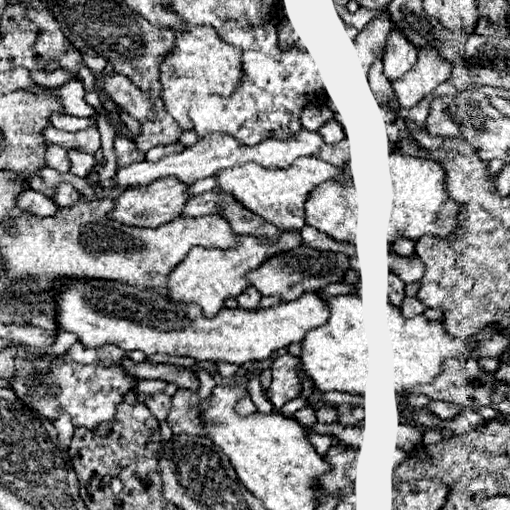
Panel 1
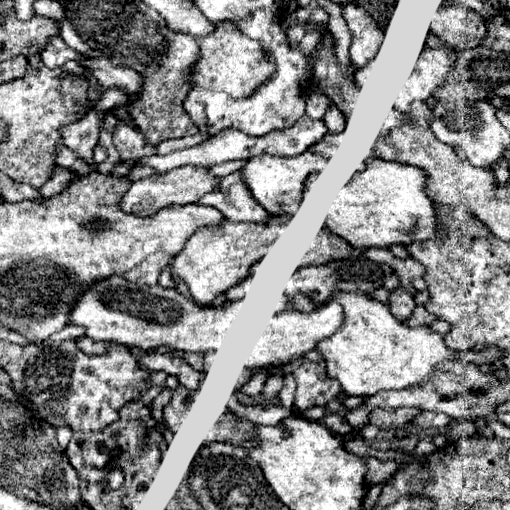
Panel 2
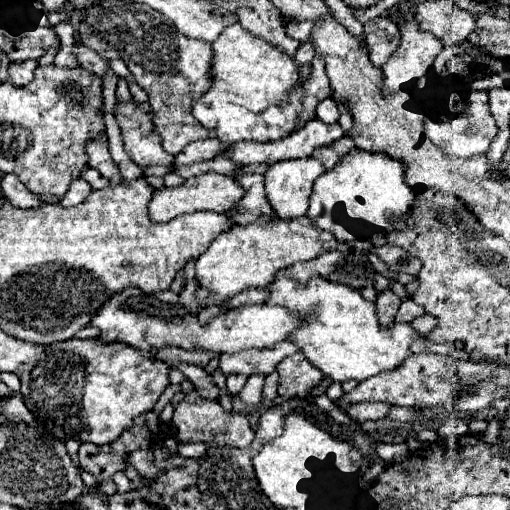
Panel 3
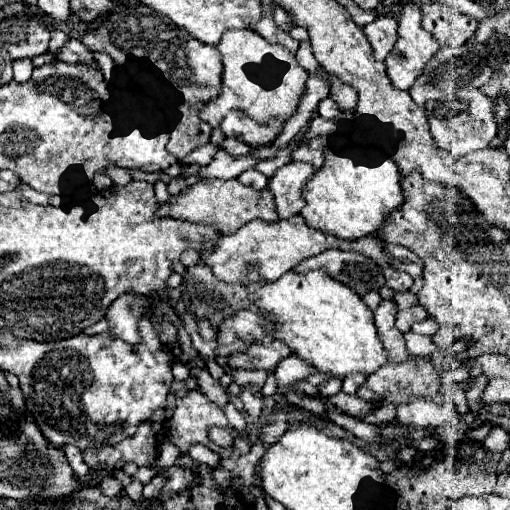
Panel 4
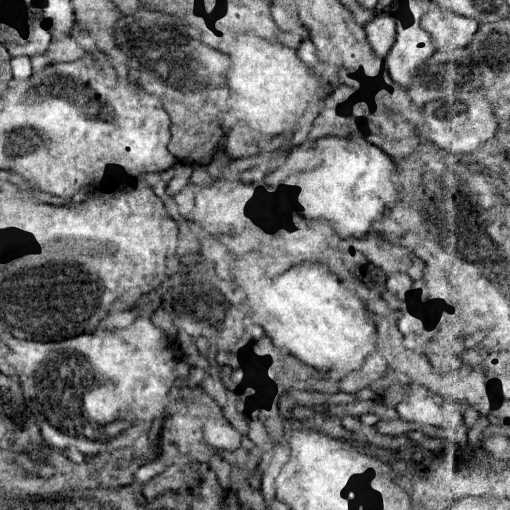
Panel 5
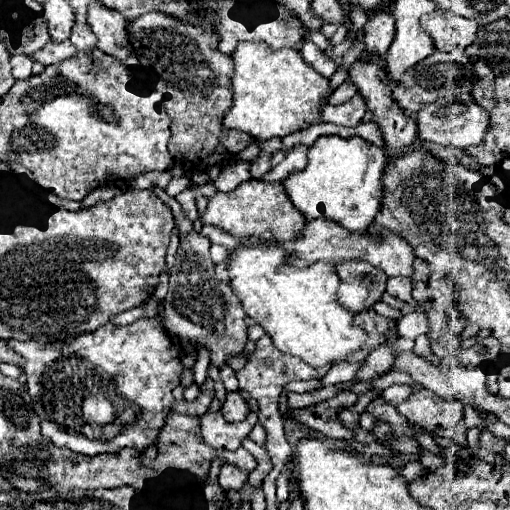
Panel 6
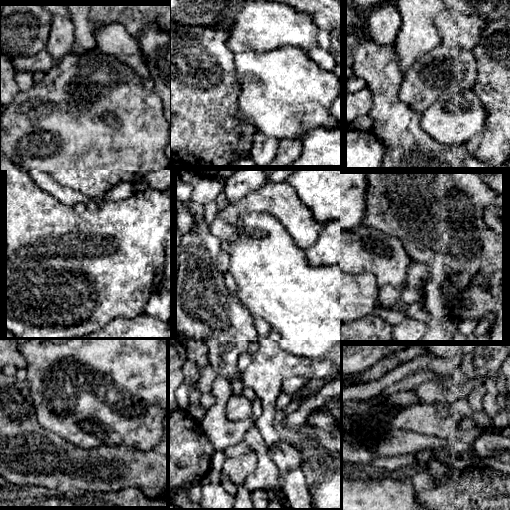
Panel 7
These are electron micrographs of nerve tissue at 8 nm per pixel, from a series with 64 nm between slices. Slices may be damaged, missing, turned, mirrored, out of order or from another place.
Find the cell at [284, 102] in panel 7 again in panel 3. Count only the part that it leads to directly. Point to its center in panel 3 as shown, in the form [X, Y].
[247, 72]

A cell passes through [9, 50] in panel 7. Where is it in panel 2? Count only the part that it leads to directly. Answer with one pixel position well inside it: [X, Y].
[5, 37]

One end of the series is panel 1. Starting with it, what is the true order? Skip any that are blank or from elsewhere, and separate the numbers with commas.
1, 2, 3, 4, 5, 6, 7

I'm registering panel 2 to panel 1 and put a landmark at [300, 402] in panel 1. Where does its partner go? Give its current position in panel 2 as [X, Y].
[328, 408]

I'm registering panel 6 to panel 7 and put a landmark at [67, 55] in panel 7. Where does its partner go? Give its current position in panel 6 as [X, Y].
[67, 49]

